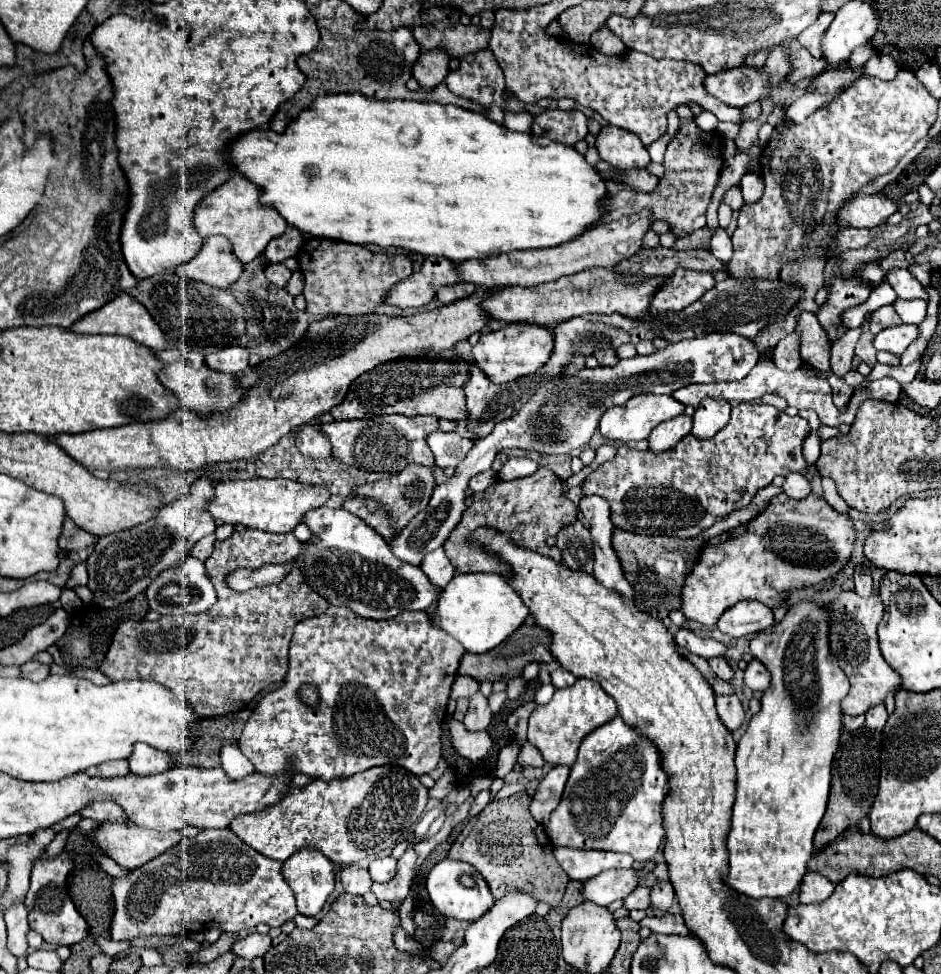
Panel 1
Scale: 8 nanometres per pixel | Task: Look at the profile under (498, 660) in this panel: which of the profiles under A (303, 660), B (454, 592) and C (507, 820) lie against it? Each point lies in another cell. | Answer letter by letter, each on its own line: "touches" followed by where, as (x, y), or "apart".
A: touches (459, 663)
B: touches (499, 643)
C: apart

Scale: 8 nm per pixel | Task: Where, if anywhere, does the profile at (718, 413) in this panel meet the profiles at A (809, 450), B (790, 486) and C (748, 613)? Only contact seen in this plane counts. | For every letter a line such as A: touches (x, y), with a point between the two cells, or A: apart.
A: apart
B: apart
C: apart

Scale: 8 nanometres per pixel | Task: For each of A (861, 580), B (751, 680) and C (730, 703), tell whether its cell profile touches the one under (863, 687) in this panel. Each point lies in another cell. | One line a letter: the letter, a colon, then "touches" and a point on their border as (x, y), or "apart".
A: touches (861, 595)
B: apart
C: apart

